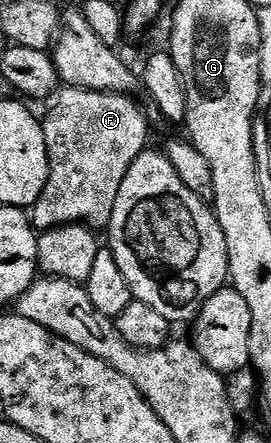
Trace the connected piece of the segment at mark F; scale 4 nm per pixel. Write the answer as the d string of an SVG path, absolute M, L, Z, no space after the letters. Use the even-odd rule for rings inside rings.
M71 87L59 90L58 96L51 102L53 105L48 118L45 116L42 121L48 152L48 182L30 209L30 220L37 230L81 224L100 231L112 221L114 203L118 199L122 179L126 179L126 171L130 171L130 163L149 148L150 122L145 110L139 109L132 101L135 100L126 93L103 93Z

